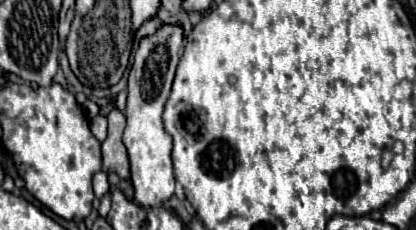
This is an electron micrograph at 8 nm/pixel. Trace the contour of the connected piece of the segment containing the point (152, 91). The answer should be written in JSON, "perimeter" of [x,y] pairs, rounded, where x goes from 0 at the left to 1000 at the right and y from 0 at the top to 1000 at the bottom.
{"perimeter":[[[394,100],[370,152],[341,161],[322,239],[322,283],[308,326],[308,439],[303,439],[303,561],[298,630],[313,674],[317,796],[327,830],[327,874],[346,900],[370,900],[404,874],[418,848],[418,735],[413,735],[413,596],[394,570],[389,483],[409,413],[418,352],[418,309],[433,257],[433,213],[442,178],[438,109]]]}

